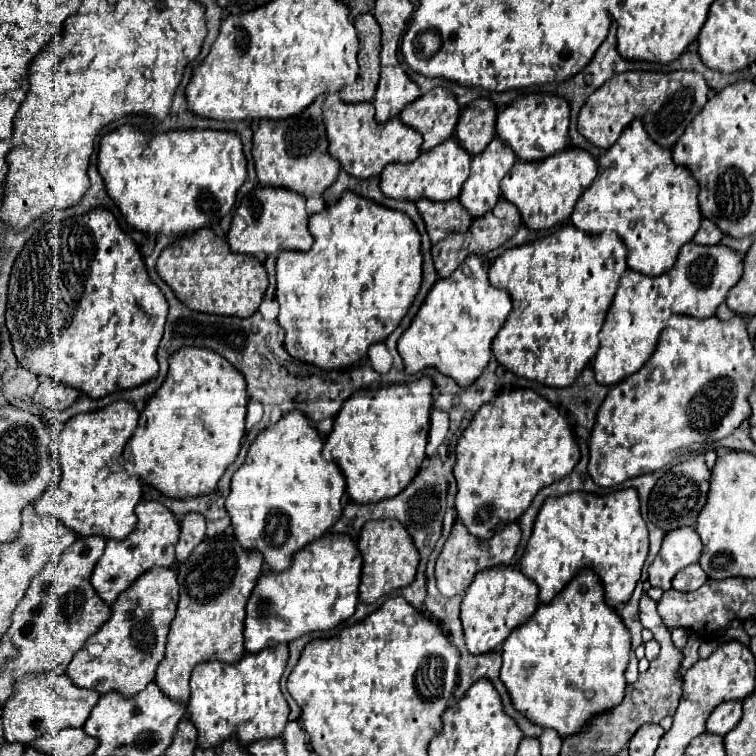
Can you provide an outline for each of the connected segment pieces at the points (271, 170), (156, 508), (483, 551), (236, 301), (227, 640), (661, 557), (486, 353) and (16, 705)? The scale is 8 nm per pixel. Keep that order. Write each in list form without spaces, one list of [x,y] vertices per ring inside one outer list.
[[[318,96],[300,116],[278,120],[276,124],[272,124],[272,120],[260,120],[252,142],[252,156],[260,186],[288,188],[302,196],[322,196],[324,190],[334,184],[340,164],[328,154],[328,138],[322,120],[324,98],[326,96]]]
[[[144,500],[136,506],[136,516],[138,516],[138,524],[136,530],[124,538],[122,542],[116,540],[108,540],[106,542],[106,550],[100,556],[90,582],[96,590],[96,594],[106,602],[106,604],[114,604],[116,598],[134,584],[134,580],[142,574],[146,574],[152,568],[170,568],[174,564],[174,546],[178,542],[178,534],[180,534],[180,526],[176,516],[172,516],[172,512],[168,512],[168,508],[164,508],[160,502],[152,502],[152,500]]]
[[[456,522],[444,548],[442,548],[442,554],[438,556],[438,562],[436,562],[438,590],[444,596],[464,594],[478,572],[494,568],[494,566],[508,566],[516,554],[520,536],[522,534],[520,534],[518,524],[508,524],[502,532],[496,532],[496,536],[492,536],[492,540],[486,540],[484,544],[476,544],[476,540],[472,540],[472,536],[468,536],[468,530],[464,528],[464,524]]]
[[[202,228],[196,236],[184,236],[176,244],[166,246],[158,258],[156,272],[184,306],[216,316],[252,316],[268,288],[264,266],[254,256],[230,252],[226,240],[218,238],[210,228]]]
[[[232,534],[222,538],[206,538],[196,546],[196,552],[188,558],[188,564],[178,568],[180,602],[176,618],[172,620],[166,656],[158,664],[156,686],[180,704],[188,702],[190,696],[190,674],[200,662],[226,662],[236,664],[244,656],[244,608],[262,572],[262,562],[258,552],[244,552]]]
[[[684,526],[684,528],[668,532],[664,536],[658,556],[654,558],[654,562],[648,568],[648,574],[650,574],[648,582],[662,590],[672,588],[670,582],[672,582],[674,574],[680,572],[682,568],[698,562],[700,552],[702,552],[702,542],[694,528]]]
[[[468,256],[448,280],[438,280],[432,286],[410,328],[398,340],[398,352],[404,360],[406,374],[436,368],[460,388],[468,388],[488,366],[492,358],[492,338],[504,326],[510,308],[508,292],[488,284],[484,260],[480,256]]]
[[[66,674],[62,676],[24,676],[16,684],[16,692],[2,706],[2,726],[6,742],[20,742],[28,746],[34,738],[50,732],[58,734],[64,728],[82,728],[100,696],[84,688],[76,688]]]

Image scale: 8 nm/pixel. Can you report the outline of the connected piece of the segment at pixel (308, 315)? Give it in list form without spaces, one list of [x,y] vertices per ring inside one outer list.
[[[344,192],[342,198],[332,204],[326,206],[324,212],[318,212],[314,216],[310,216],[310,232],[314,236],[314,244],[308,252],[282,252],[276,258],[276,280],[278,280],[278,288],[276,288],[276,300],[280,304],[280,314],[278,314],[278,324],[284,328],[286,332],[286,350],[292,358],[318,366],[322,370],[340,370],[340,368],[348,368],[350,364],[358,364],[362,360],[366,360],[368,356],[368,348],[376,342],[386,340],[400,324],[400,320],[408,314],[420,284],[422,284],[422,254],[420,254],[420,234],[414,226],[414,222],[404,214],[404,212],[396,212],[390,208],[384,208],[372,200],[366,200],[354,192]]]

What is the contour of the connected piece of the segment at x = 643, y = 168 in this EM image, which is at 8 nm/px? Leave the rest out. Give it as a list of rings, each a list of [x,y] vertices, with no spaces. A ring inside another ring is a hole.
[[[634,120],[598,160],[598,176],[580,196],[570,216],[570,224],[586,234],[616,232],[626,250],[628,266],[646,276],[668,272],[680,248],[692,240],[700,228],[698,208],[700,186],[694,176],[672,162],[672,152],[648,138],[640,120]]]

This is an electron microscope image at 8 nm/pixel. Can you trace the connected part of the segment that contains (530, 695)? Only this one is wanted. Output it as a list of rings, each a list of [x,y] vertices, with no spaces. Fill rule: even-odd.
[[[582,570],[550,604],[540,604],[536,614],[516,628],[502,646],[500,680],[508,688],[512,706],[540,728],[554,728],[562,738],[580,732],[596,714],[612,710],[624,698],[630,634],[622,618],[604,602],[604,588],[596,574]]]

